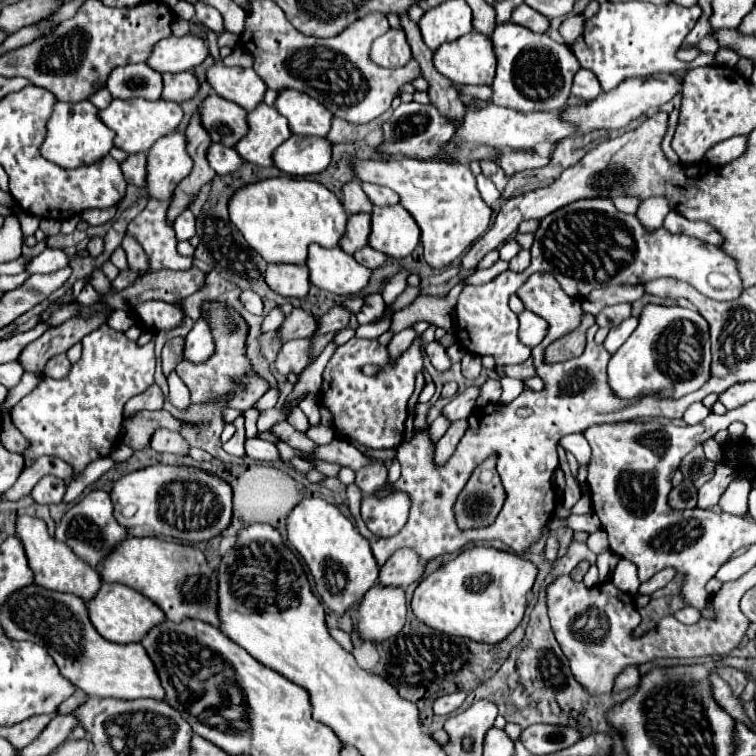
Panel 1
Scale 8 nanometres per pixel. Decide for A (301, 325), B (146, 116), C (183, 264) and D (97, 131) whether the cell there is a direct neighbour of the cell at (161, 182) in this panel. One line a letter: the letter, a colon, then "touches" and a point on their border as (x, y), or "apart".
A: apart
B: touches (159, 139)
C: touches (159, 199)
D: apart

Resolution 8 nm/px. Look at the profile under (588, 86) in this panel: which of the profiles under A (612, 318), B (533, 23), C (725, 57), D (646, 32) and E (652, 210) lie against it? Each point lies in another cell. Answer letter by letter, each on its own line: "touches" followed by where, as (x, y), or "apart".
A: apart
B: apart
C: apart
D: touches (595, 75)
E: apart

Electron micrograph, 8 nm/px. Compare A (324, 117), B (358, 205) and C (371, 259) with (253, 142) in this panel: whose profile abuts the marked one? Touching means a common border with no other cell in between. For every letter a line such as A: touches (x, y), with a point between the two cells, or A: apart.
A: touches (285, 118)
B: apart
C: apart

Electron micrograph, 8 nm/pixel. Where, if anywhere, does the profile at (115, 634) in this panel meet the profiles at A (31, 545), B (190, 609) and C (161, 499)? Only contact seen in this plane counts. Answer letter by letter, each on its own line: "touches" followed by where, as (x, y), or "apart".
A: touches (96, 593)
B: touches (139, 592)
C: apart

